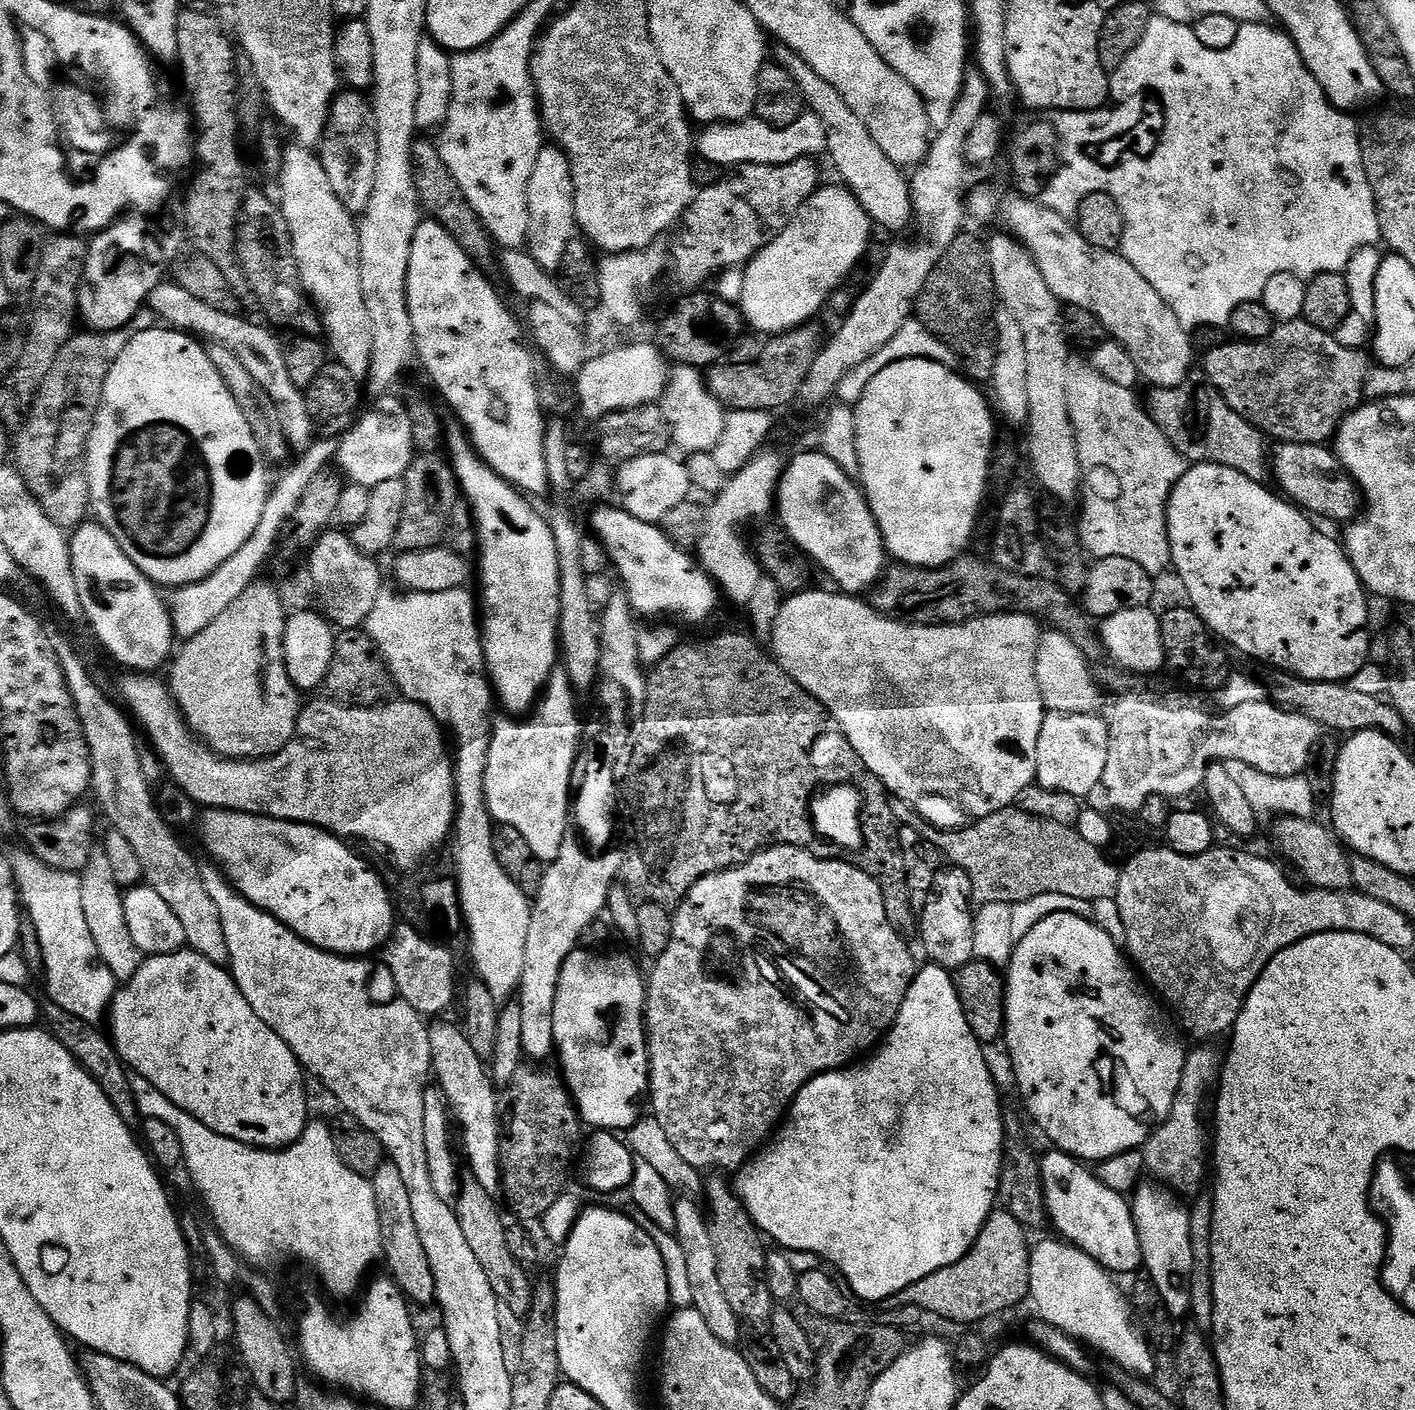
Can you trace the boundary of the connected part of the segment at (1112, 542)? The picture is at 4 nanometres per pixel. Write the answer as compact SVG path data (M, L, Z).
M1085 371L1084 380L1069 379L1068 409L1070 422L1076 431L1078 446L1078 462L1080 463L1080 486L1084 509L1078 519L1078 531L1081 545L1089 557L1130 558L1130 562L1138 562L1142 570L1146 570L1153 578L1166 569L1172 562L1172 551L1168 542L1168 495L1172 487L1184 477L1186 461L1178 450L1158 430L1148 414L1148 409L1135 395L1133 389L1118 386L1118 382L1110 382L1097 372Z

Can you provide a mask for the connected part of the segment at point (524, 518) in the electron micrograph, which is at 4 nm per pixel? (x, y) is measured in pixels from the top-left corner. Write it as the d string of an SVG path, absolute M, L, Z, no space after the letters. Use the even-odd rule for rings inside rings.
M459 427L447 429L446 444L452 447L450 463L452 471L456 473L456 482L463 499L472 510L472 516L476 520L476 538L478 541L478 557L480 556L480 580L484 583L484 589L478 592L478 623L484 642L484 667L488 673L491 687L494 689L494 696L497 701L504 703L505 713L508 714L528 714L533 711L542 689L547 685L550 673L553 671L552 659L557 659L560 647L560 568L556 564L556 547L552 541L552 531L547 519L543 515L539 516L530 505L529 501L517 489L513 488L507 480L498 475L481 457L480 453L472 447L467 435Z

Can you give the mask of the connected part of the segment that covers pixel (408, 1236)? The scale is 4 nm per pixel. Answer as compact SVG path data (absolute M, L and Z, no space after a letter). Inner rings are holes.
M385 1162L370 1179L374 1190L374 1202L378 1202L378 1222L382 1222L383 1259L386 1264L388 1260L388 1268L392 1271L389 1272L391 1279L395 1280L400 1291L413 1305L428 1303L431 1305L436 1298L434 1270L430 1270L430 1258L426 1258L422 1238L418 1238L418 1230L414 1226L414 1213L410 1207L410 1197L402 1177L398 1175L398 1166Z

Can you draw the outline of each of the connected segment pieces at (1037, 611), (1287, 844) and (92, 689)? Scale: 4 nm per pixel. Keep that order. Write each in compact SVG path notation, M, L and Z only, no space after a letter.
M961 554L941 568L915 568L913 564L893 563L871 589L872 609L883 616L910 624L964 624L977 616L1025 612L1070 638L1089 665L1096 666L1100 659L1105 659L1104 644L1097 629L1088 625L1090 620L1083 607L1078 606L1077 601L1055 579L1044 580L1043 575L1019 576L996 567L987 559L979 560L968 555Z
M1282 816L1273 824L1276 825L1273 826L1272 832L1276 835L1276 844L1280 847L1281 854L1286 858L1284 860L1297 867L1311 887L1331 892L1347 892L1352 888L1349 855L1345 845L1327 823L1319 824L1316 818L1307 816Z
M53 635L51 642L62 666L66 686L72 695L82 734L88 743L88 758L92 762L91 791L94 796L96 792L96 800L100 803L101 810L108 815L114 831L122 834L122 838L130 842L134 854L138 854L138 862L142 862L143 883L152 888L154 894L159 894L165 900L166 906L174 910L178 922L182 922L182 930L186 930L187 947L202 954L202 958L210 958L210 962L227 965L228 947L222 922L218 918L218 906L214 906L210 894L206 894L206 888L202 886L197 860L195 861L176 841L175 834L168 829L169 821L162 815L161 809L152 805L152 792L148 789L142 756L141 753L136 753L136 744L132 741L123 718L120 717L121 709L116 709L108 701L103 690L92 681L87 666L80 661L79 654L68 645L66 637Z

